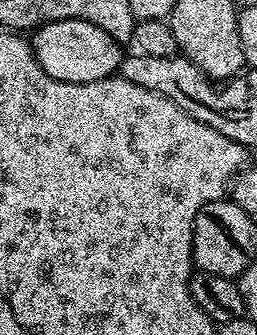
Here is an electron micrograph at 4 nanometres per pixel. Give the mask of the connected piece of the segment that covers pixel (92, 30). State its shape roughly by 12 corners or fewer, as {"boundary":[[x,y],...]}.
{"boundary":[[56,20],[29,44],[48,76],[119,73],[120,43],[88,20]]}

